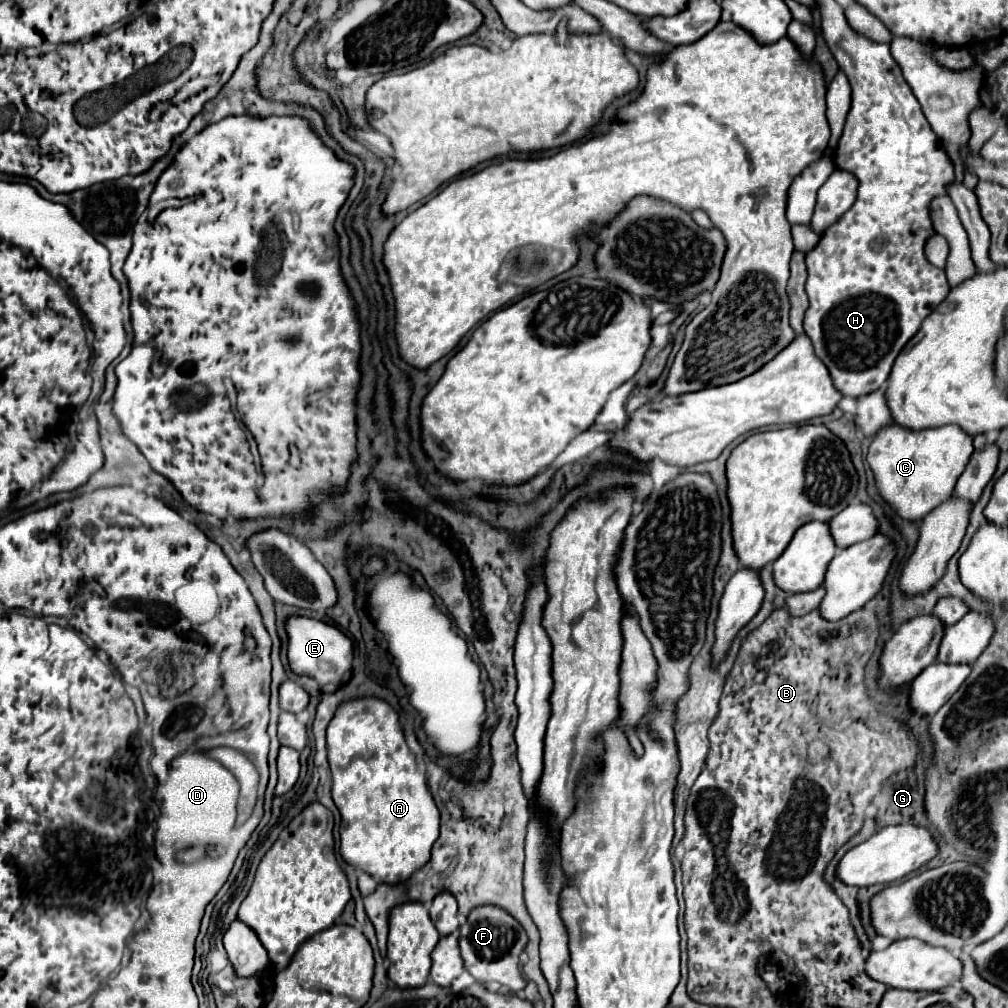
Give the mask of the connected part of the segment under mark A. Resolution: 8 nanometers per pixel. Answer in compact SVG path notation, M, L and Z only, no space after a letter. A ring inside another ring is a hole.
M379 697L343 701L327 727L327 749L333 773L333 801L341 813L343 859L363 867L381 883L405 881L431 857L431 847L439 837L439 809L427 789L427 775L419 771L417 757L405 743L397 711Z

